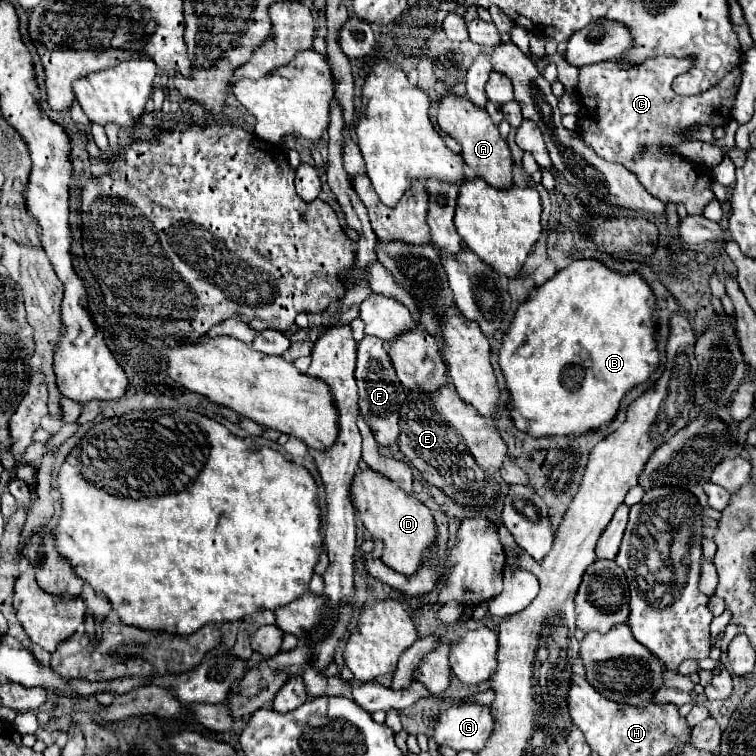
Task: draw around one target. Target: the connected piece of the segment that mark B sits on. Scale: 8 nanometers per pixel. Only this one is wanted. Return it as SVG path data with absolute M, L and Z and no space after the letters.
M577 259L569 267L559 271L553 279L549 279L547 283L537 287L535 295L529 297L525 303L521 303L519 309L515 311L515 317L513 317L509 329L505 331L505 337L503 337L503 343L501 343L501 349L499 349L499 367L501 367L501 373L507 381L509 391L513 395L511 405L513 405L513 411L521 417L521 419L513 419L515 427L523 433L529 433L531 437L573 435L573 433L583 435L587 431L595 431L595 429L607 425L609 421L613 421L625 393L629 389L633 389L635 385L647 381L649 375L659 365L659 353L657 353L657 343L655 343L655 337L653 337L653 319L651 319L653 309L655 309L655 295L649 289L649 285L643 281L641 275L637 275L637 273L619 275L619 273L607 269L603 263L599 263L595 259Z

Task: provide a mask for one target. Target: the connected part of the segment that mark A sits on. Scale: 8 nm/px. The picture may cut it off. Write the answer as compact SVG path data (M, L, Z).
M447 93L441 101L439 101L439 111L437 111L437 125L443 133L451 135L455 141L461 143L463 147L463 161L467 167L471 167L475 171L477 177L485 179L489 185L493 185L495 189L507 189L513 185L513 175L511 175L511 153L507 147L507 141L499 135L497 125L493 125L491 117L485 113L485 109L475 107L467 97L455 95L455 93Z

